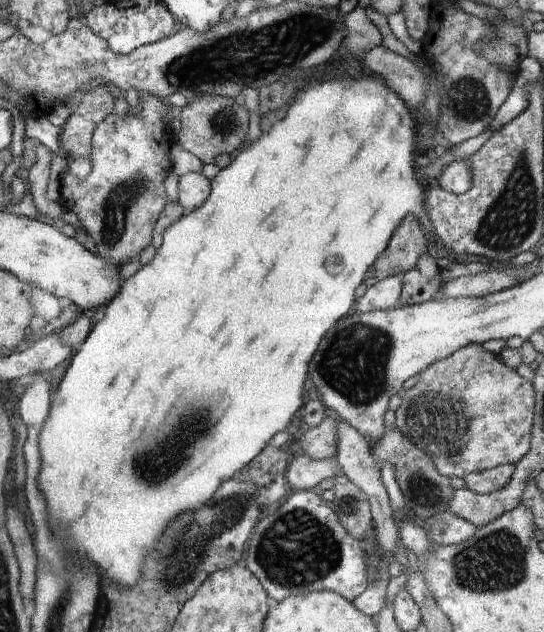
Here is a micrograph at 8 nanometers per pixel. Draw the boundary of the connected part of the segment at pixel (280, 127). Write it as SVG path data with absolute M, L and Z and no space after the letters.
M370 72L369 74L361 74L359 78L352 78L348 75L345 80L329 78L323 79L323 82L305 84L297 92L297 98L291 104L279 108L279 110L274 112L273 116L277 118L273 128L261 140L253 142L251 146L249 146L248 141L246 145L233 153L231 156L232 162L226 168L221 169L213 180L210 180L210 194L204 203L201 204L201 207L191 213L185 213L180 220L177 220L172 226L169 226L168 230L165 230L161 247L156 250L153 261L149 265L143 265L134 276L123 282L117 296L111 300L109 305L102 309L102 313L95 322L91 333L83 343L79 344L79 348L75 350L75 356L71 358L72 362L65 378L63 378L61 384L55 386L48 422L45 422L41 430L38 448L41 456L43 456L43 464L41 464L41 476L39 476L38 486L41 488L41 492L45 494L47 504L49 504L49 524L59 524L61 526L61 534L65 534L69 538L69 544L71 544L73 550L77 550L77 554L87 556L91 562L97 564L97 568L101 572L105 572L105 576L109 576L111 580L115 580L119 584L125 584L125 586L133 586L137 582L137 576L141 574L143 558L149 554L151 544L165 530L165 526L167 526L167 522L171 518L175 519L179 514L185 513L187 510L200 509L201 506L209 504L209 498L213 496L223 482L236 477L237 472L249 465L253 458L256 458L265 449L265 446L269 444L269 440L277 432L287 429L294 415L300 412L304 404L303 387L305 379L308 378L309 362L315 355L321 338L325 336L325 332L329 328L335 325L337 320L344 318L347 312L353 308L353 303L356 300L356 288L364 281L364 276L367 274L369 267L373 266L377 258L387 249L388 243L393 237L397 226L401 224L402 219L405 216L412 215L415 219L422 221L426 217L426 210L423 210L423 208L428 184L423 180L421 182L417 180L416 168L419 166L414 160L418 142L417 118L382 76Z

